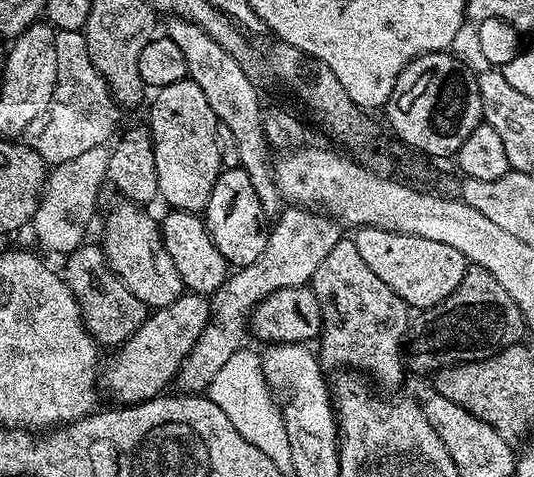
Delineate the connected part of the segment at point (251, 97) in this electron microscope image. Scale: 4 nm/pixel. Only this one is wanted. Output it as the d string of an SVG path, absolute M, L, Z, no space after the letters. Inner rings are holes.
M171 17L164 30L165 37L176 40L180 52L184 52L184 60L188 60L188 78L195 82L204 92L204 100L212 108L221 125L226 126L236 136L236 148L240 151L238 166L248 172L248 180L252 180L252 188L260 196L260 202L267 216L274 216L283 209L284 199L278 190L278 179L274 176L271 147L266 141L262 127L263 103L258 103L258 94L254 91L251 75L240 68L240 64L204 28L192 24L188 19Z

